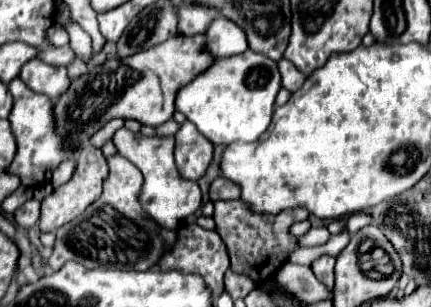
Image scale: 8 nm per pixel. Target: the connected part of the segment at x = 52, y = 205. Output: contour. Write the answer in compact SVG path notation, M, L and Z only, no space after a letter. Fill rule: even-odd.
M84 144L78 152L78 160L76 160L76 170L72 174L72 178L62 184L60 188L56 188L50 196L46 196L42 200L42 212L40 212L40 230L42 232L54 232L60 226L68 224L70 220L74 220L76 216L80 216L102 192L102 182L108 176L108 164L106 158L102 154L100 148L94 148L92 144Z

